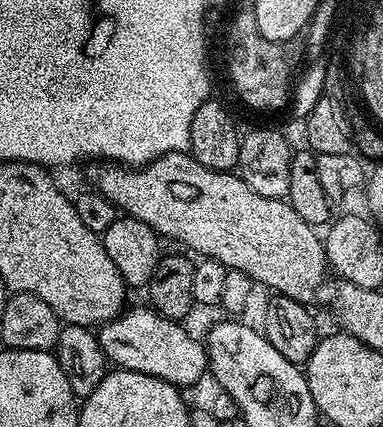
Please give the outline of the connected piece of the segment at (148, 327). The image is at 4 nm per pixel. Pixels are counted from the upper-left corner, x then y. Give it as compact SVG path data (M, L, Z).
M150 307L135 308L102 325L97 332L103 354L115 368L128 368L153 378L161 378L180 390L187 390L209 372L209 361L204 341L187 336L182 323L166 320Z

